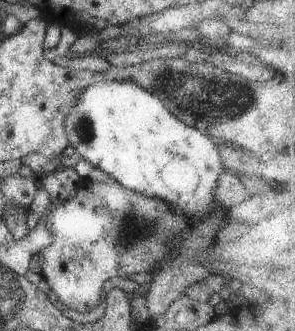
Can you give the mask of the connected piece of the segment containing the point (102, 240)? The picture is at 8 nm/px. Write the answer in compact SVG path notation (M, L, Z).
M108 179L106 182L81 180L70 199L52 207L47 213L48 219L44 216L42 221L46 221L52 241L37 253L40 275L65 307L79 313L92 311L99 304L102 283L106 279L129 277L156 267L166 253L164 245L190 227L188 219L170 211L170 207L166 207L162 199L138 195L136 191L127 190L114 179Z

